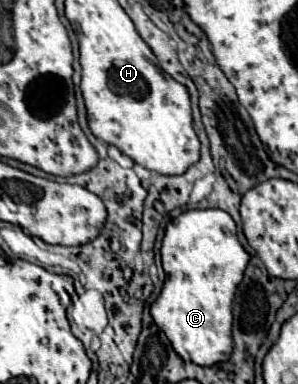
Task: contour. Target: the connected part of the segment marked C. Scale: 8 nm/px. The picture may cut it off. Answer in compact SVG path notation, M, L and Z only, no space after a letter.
M217 208L209 210L187 210L181 216L177 216L173 222L167 224L163 246L163 270L167 272L165 286L151 306L151 316L155 324L165 332L165 336L171 340L175 352L185 360L199 366L213 366L229 360L233 352L233 338L231 338L231 306L235 298L237 284L243 278L243 272L249 262L249 254L237 240L237 228L233 218Z

